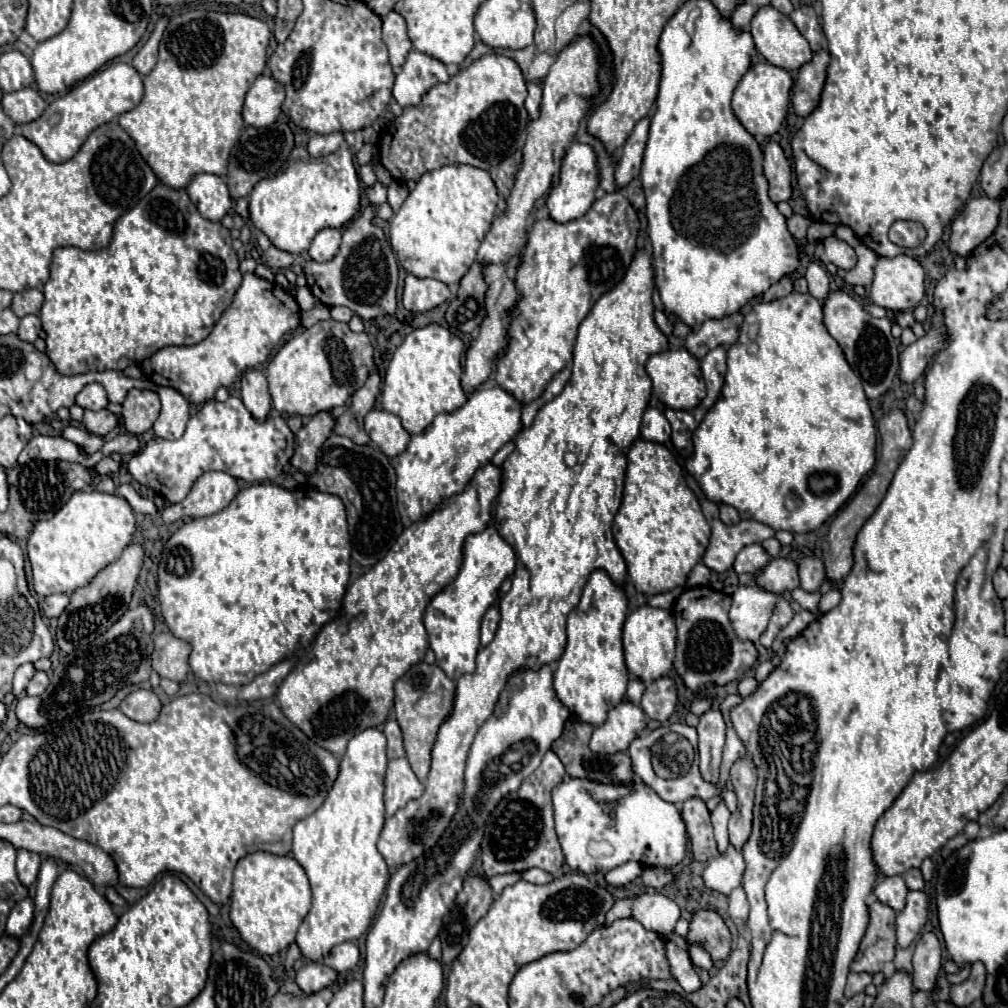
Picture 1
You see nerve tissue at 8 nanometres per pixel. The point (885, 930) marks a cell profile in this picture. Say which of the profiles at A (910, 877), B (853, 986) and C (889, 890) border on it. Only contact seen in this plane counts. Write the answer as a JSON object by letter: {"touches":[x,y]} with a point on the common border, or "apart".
{"A":"apart","B":{"touches":[861,972]},"C":{"touches":[885,904]}}

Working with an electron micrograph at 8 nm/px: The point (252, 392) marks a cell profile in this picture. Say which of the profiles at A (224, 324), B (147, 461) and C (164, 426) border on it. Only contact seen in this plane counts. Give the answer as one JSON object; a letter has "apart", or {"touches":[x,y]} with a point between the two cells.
{"A":{"touches":[246,370]},"B":{"touches":[250,412]},"C":"apart"}

